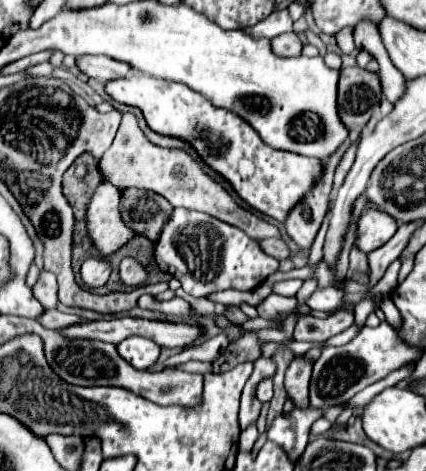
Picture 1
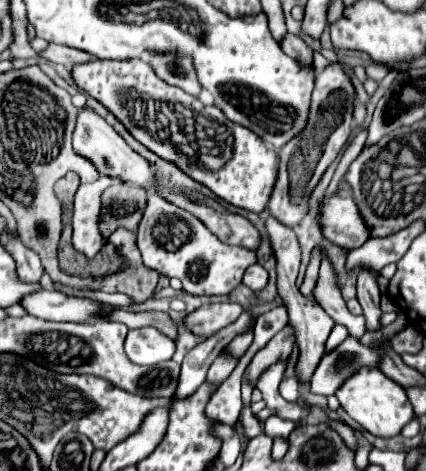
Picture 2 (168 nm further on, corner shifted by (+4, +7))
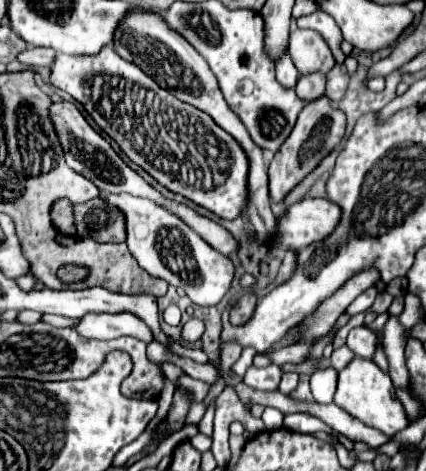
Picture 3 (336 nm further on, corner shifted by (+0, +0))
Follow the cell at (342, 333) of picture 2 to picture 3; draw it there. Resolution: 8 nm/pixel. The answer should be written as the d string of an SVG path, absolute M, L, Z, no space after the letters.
M334 367L320 369L310 377L310 389L316 403L324 403L324 405L332 403L336 391L336 379L338 379L338 371Z

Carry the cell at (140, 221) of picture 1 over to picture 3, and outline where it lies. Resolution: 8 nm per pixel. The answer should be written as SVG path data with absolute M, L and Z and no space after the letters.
M96 197L82 205L74 205L78 237L92 237L98 243L120 243L126 241L126 219L124 213L110 205L106 199Z

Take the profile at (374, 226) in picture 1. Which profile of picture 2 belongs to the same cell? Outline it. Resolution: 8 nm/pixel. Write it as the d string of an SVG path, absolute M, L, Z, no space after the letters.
M334 194L330 198L322 198L318 224L324 240L348 250L358 248L368 240L368 228L364 220L360 220L360 212L350 196Z

